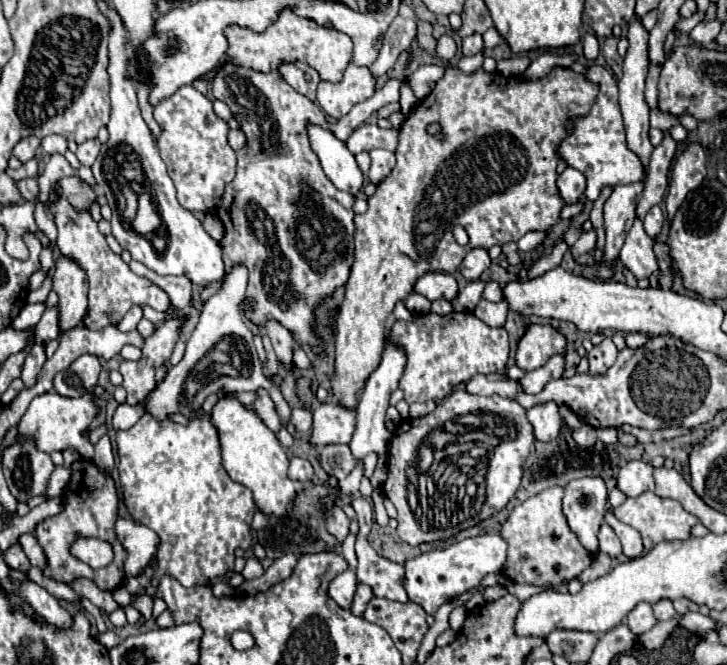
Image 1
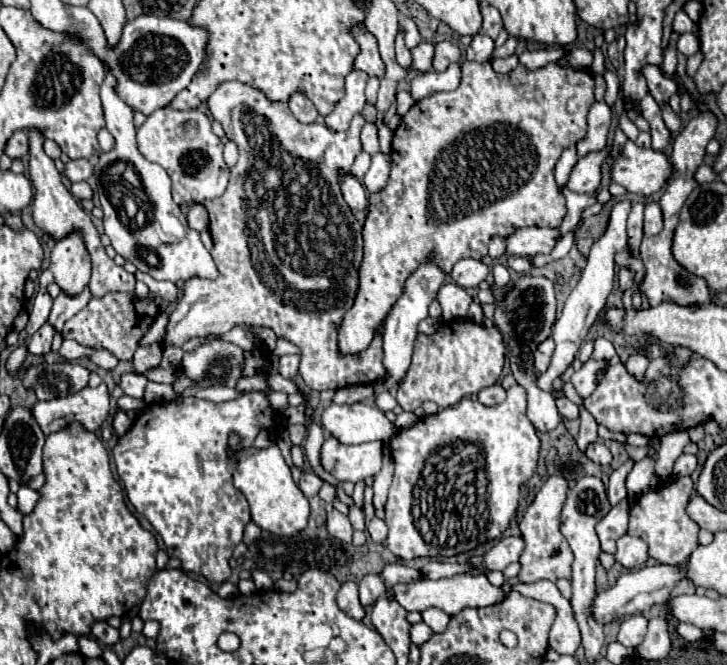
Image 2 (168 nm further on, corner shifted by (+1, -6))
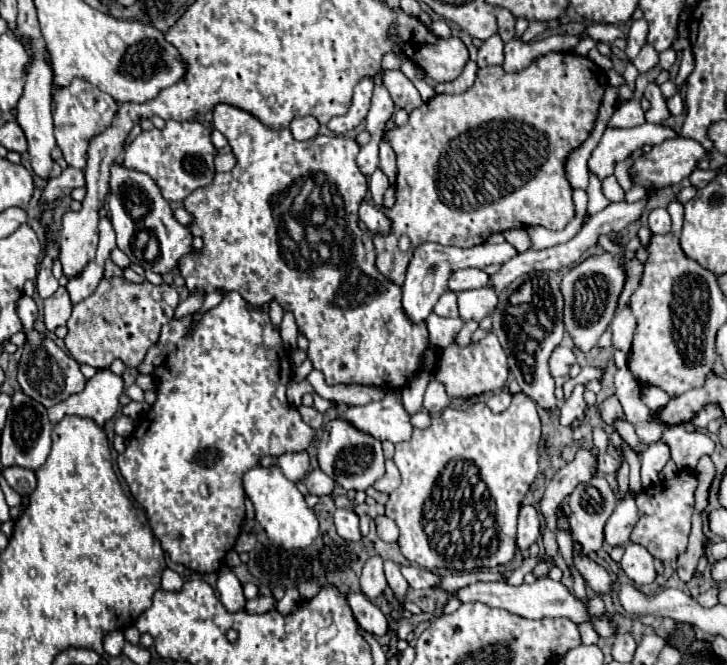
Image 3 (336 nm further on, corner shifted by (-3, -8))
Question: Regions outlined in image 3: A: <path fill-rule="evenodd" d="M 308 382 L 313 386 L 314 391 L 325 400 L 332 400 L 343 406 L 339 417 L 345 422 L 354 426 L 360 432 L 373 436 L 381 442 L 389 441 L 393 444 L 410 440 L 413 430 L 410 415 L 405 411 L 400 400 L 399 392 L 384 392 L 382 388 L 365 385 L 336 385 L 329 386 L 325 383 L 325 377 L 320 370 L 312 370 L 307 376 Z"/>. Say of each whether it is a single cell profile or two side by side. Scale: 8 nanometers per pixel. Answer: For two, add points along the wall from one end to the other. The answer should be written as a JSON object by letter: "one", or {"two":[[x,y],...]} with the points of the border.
{"A":{"two":[[386,393],[376,401],[343,406]]}}

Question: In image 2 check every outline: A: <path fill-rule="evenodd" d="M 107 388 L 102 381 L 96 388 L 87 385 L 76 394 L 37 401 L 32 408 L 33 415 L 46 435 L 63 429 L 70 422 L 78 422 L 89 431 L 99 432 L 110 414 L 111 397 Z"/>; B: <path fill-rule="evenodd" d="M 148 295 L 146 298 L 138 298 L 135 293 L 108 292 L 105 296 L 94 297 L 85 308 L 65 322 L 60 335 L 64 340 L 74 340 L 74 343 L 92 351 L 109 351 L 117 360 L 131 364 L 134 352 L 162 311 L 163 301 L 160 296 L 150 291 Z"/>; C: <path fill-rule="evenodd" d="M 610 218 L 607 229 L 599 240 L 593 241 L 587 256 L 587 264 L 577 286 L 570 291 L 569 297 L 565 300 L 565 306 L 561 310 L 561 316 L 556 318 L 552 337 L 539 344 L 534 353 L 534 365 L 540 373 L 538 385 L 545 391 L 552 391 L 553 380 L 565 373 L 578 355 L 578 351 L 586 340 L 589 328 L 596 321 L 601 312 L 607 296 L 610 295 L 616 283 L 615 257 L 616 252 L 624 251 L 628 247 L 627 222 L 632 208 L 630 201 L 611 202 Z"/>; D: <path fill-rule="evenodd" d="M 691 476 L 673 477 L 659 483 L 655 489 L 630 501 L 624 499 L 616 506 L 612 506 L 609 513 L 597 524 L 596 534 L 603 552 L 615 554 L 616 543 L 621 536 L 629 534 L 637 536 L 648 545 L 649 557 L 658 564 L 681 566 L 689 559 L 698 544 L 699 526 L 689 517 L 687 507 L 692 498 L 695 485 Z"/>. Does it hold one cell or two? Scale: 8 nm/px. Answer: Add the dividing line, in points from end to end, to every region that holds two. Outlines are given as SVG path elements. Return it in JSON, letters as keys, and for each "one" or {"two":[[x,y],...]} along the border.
{"A":"one","B":"one","C":{"two":[[552,336],[555,344],[553,353],[548,368],[540,373]]},"D":{"two":[[631,502],[628,518],[627,533]]}}

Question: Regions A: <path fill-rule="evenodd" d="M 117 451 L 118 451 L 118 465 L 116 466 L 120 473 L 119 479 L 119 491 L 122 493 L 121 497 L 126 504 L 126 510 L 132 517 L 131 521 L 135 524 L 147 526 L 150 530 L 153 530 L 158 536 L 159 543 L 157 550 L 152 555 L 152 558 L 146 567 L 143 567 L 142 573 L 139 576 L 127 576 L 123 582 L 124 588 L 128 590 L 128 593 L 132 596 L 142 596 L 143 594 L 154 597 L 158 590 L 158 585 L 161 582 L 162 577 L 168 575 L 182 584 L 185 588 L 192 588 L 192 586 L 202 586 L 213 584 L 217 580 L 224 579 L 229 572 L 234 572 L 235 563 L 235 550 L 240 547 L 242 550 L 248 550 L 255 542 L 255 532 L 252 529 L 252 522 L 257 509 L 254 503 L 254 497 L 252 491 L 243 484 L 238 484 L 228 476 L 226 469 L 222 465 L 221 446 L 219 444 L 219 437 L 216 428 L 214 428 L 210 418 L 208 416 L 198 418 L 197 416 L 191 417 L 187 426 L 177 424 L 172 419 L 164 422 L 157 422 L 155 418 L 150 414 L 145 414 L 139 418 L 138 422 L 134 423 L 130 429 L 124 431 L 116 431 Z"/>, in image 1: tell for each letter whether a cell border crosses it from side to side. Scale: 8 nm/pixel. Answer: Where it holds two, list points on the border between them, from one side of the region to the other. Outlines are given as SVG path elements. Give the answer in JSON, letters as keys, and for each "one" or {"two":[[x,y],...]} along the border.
{"A":"one"}

